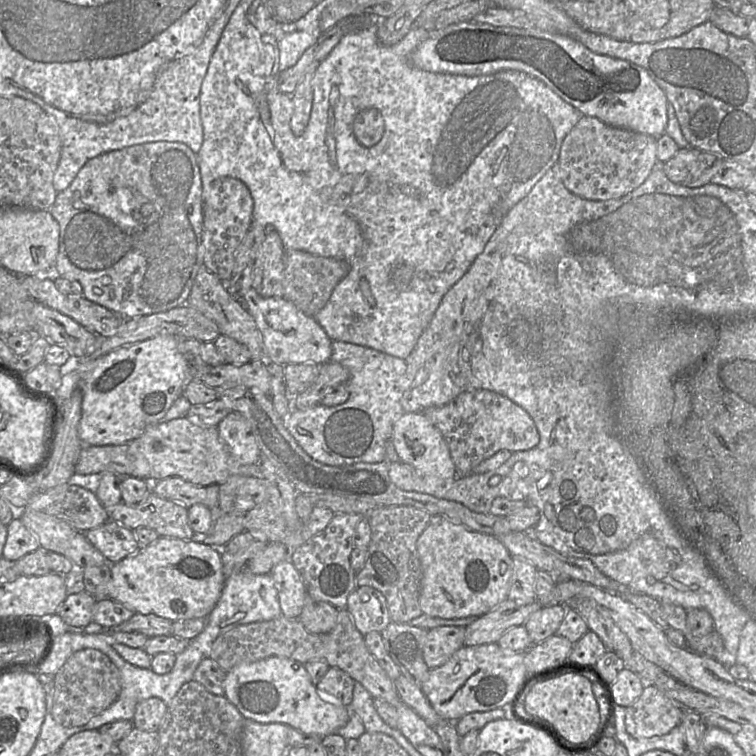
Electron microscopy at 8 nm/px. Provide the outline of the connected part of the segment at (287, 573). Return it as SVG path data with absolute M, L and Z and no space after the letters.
M284 560L272 568L270 575L278 592L282 616L298 618L307 598L299 572L290 560Z

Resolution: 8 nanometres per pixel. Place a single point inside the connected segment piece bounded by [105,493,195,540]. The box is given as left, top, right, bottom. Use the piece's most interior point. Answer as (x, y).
(169, 519)

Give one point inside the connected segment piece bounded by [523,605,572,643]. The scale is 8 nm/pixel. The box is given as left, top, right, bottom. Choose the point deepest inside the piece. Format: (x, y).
(543, 623)

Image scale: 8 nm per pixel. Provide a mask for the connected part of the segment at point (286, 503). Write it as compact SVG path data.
M240 386L220 390L218 398L228 400L232 412L243 415L250 423L262 455L258 465L261 478L267 482L268 500L266 503L274 507L290 529L298 530L304 524L296 511L295 499L298 494L332 494L370 503L376 507L412 506L432 516L442 516L452 523L460 523L473 531L493 536L502 536L512 531L506 516L476 513L454 501L399 489L389 477L389 463L386 461L329 466L312 459L289 433L268 394Z

